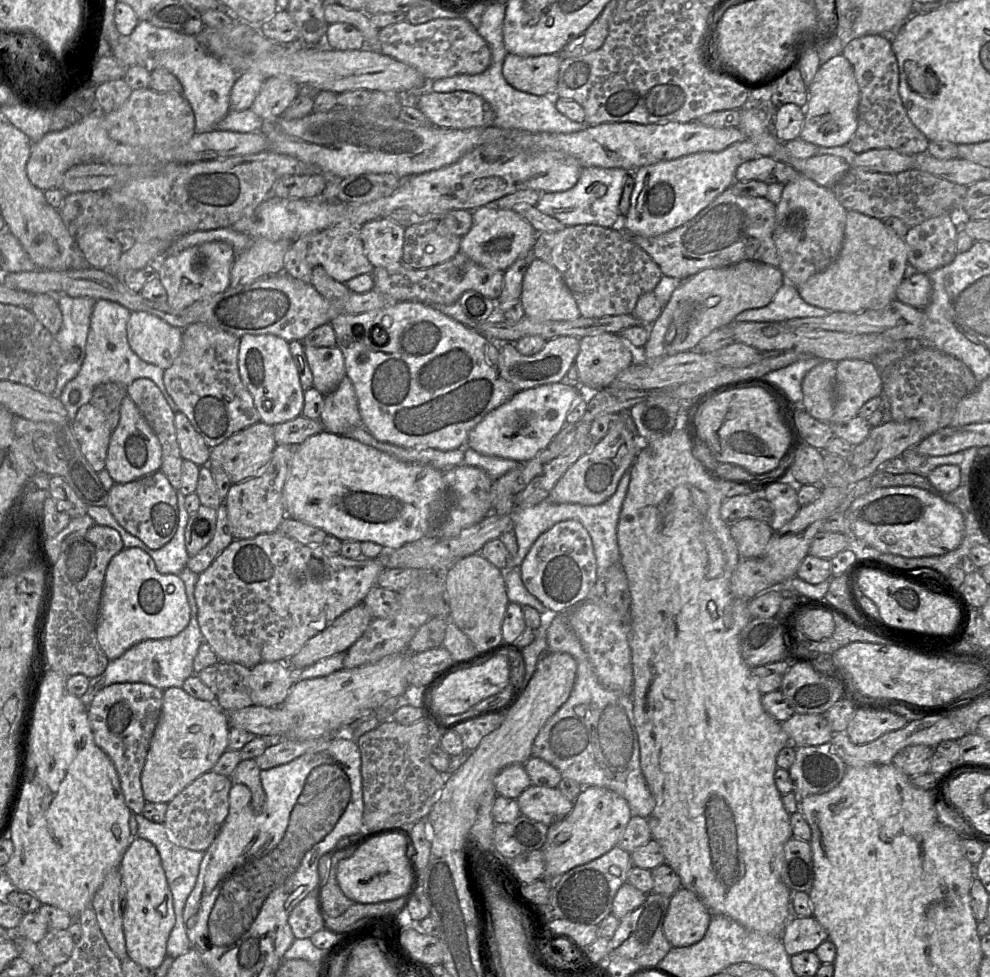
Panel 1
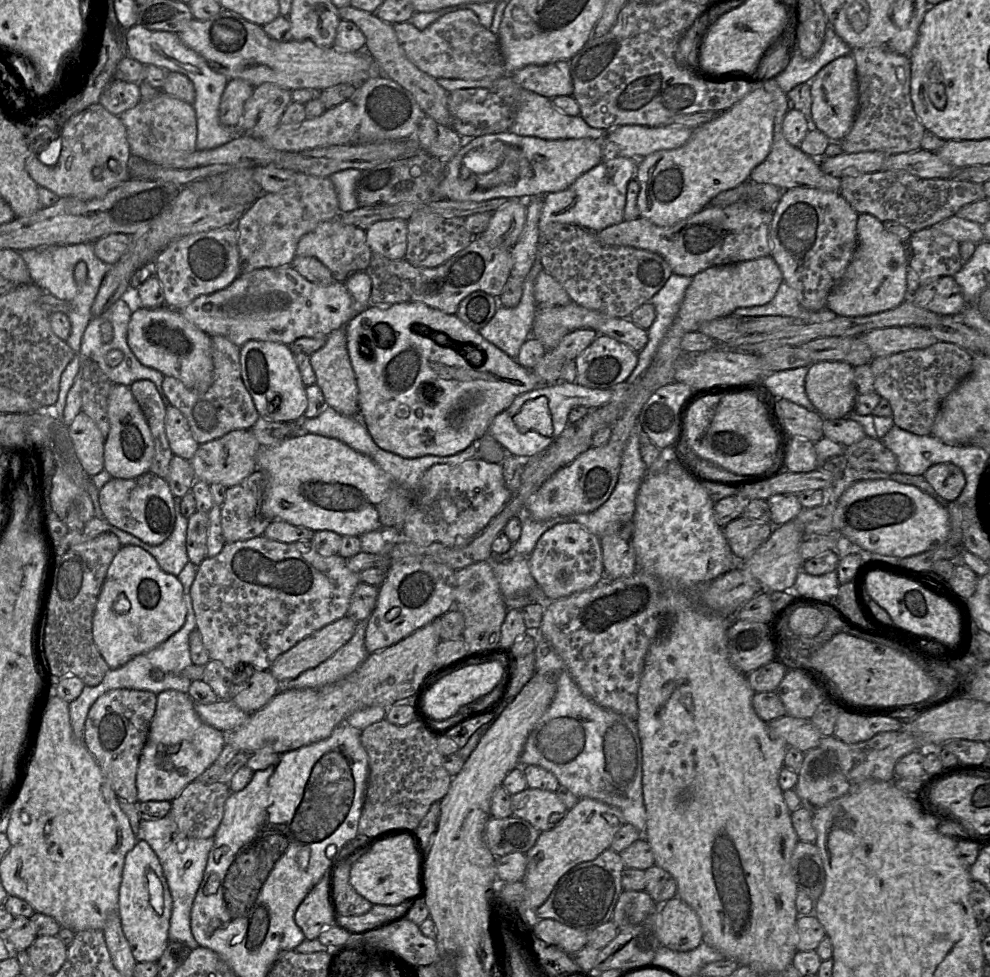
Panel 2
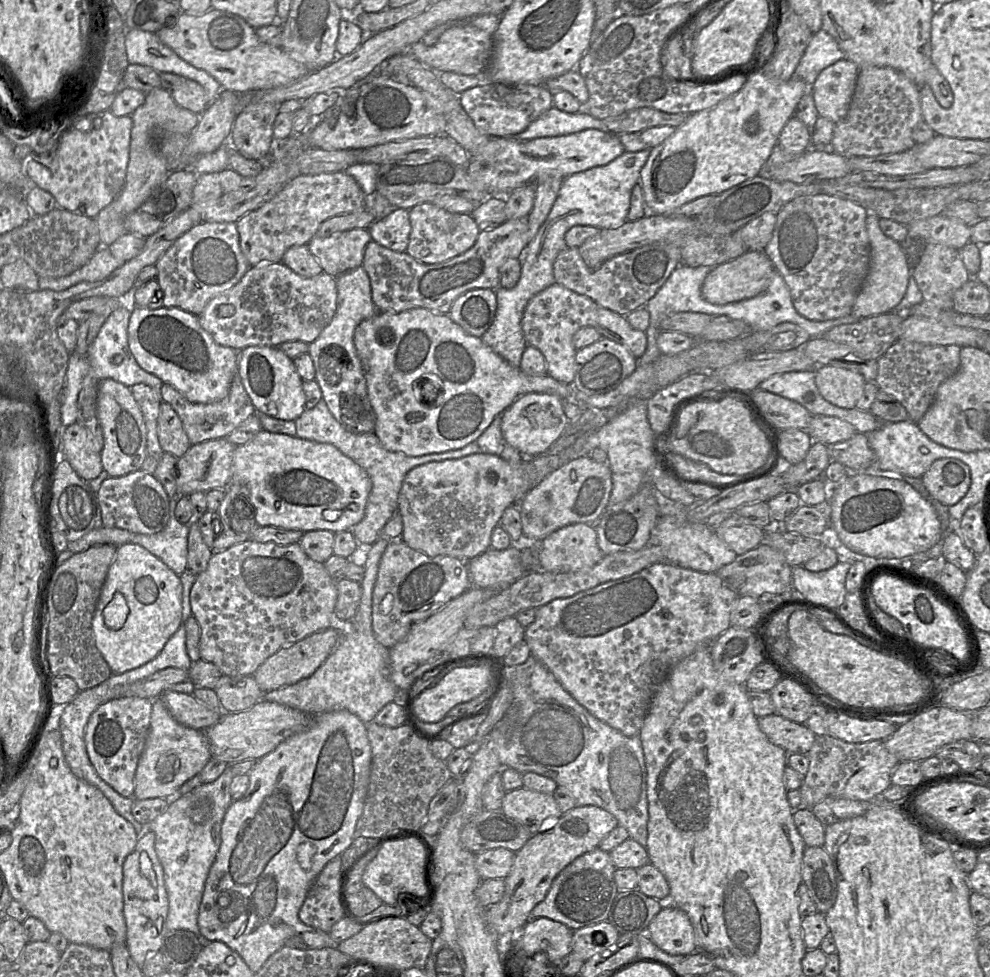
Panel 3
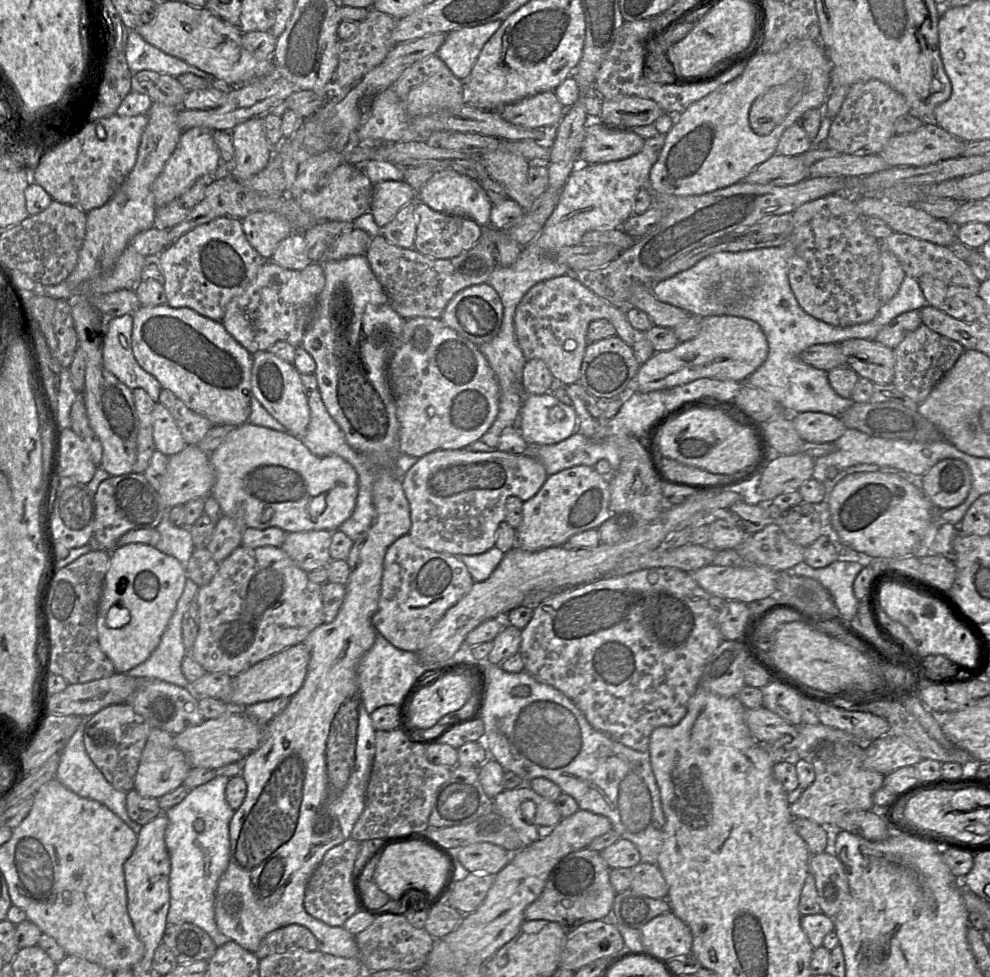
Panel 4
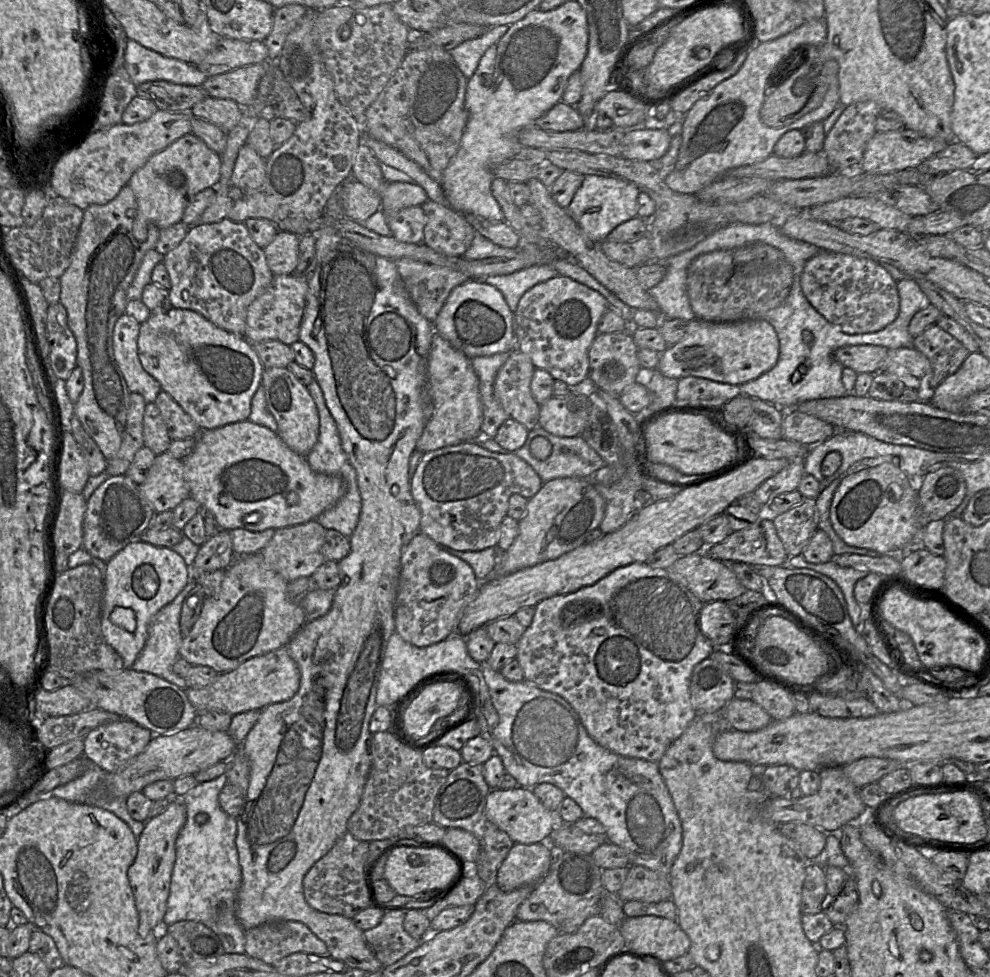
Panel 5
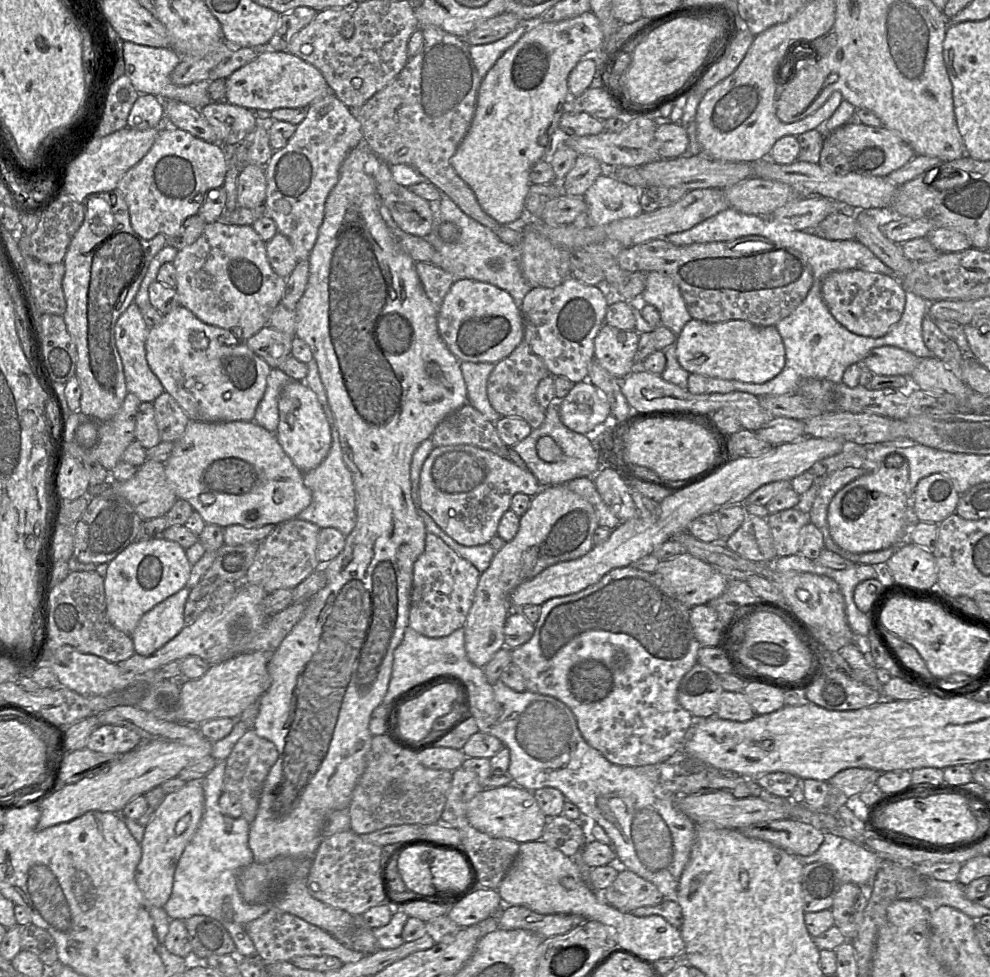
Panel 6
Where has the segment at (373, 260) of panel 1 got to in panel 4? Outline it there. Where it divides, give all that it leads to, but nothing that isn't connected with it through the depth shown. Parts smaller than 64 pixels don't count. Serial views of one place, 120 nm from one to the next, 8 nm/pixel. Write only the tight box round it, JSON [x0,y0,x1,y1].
[381,201,416,248]

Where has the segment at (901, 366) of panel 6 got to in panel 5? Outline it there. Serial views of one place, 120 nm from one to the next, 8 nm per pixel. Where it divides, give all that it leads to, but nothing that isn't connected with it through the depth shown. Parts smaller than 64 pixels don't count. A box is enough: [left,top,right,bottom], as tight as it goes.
[833,345,888,373]

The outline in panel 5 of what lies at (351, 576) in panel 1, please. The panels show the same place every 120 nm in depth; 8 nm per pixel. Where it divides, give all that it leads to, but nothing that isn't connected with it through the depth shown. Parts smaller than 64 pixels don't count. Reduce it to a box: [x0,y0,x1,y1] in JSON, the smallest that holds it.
[179,553,307,674]

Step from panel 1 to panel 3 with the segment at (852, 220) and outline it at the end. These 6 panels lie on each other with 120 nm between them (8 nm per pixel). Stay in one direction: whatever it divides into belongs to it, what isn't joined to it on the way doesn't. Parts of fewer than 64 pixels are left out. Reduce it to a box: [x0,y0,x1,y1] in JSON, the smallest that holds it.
[851,211,909,319]

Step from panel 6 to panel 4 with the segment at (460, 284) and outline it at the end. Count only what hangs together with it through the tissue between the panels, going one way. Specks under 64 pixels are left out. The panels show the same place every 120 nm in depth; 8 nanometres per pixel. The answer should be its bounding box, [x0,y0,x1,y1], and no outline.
[440,282,503,346]

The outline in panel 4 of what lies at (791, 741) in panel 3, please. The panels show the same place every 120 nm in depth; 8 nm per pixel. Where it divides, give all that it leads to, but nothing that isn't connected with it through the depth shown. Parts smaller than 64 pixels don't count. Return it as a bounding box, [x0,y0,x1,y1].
[745,706,798,742]

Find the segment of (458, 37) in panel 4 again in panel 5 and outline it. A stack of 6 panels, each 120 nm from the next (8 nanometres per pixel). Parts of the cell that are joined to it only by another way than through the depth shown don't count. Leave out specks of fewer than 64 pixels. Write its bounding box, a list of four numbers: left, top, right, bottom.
[450,25,510,79]

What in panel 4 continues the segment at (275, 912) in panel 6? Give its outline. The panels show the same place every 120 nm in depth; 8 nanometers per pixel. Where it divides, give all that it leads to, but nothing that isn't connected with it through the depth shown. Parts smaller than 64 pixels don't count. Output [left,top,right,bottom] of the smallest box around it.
[255,924,318,960]

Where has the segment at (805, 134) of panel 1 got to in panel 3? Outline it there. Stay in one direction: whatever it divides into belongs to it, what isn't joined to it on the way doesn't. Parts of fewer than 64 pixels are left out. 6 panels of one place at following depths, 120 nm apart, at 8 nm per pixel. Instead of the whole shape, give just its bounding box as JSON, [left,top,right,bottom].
[811,58,859,123]

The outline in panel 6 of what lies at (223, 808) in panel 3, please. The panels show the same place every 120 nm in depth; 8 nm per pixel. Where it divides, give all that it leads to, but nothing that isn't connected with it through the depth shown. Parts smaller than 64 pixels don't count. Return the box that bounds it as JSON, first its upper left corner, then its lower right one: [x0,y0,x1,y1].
[164,760,270,957]

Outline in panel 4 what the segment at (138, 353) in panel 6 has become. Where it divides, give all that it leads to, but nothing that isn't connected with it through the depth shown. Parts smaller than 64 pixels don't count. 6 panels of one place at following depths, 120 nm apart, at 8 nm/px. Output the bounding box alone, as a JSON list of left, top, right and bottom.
[103,314,161,403]

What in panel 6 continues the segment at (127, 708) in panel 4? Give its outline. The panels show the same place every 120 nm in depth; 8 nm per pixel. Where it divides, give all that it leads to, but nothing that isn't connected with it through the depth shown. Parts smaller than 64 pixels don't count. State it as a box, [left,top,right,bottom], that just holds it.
[86,725,143,754]

